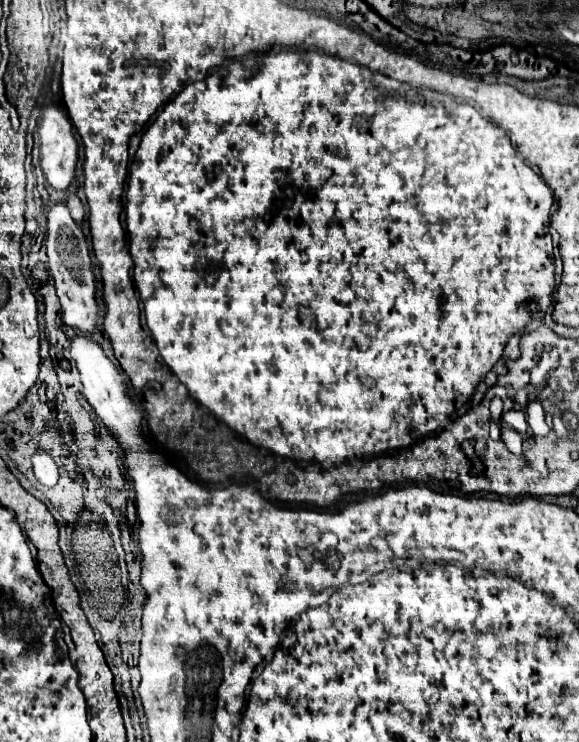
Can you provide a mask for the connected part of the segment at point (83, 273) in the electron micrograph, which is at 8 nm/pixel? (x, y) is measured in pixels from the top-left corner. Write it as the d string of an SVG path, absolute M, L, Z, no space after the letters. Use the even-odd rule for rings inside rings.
M54 202L52 208L46 214L46 226L48 226L48 238L46 238L46 250L48 250L48 268L54 278L56 294L62 302L62 320L64 324L72 326L76 332L92 334L96 330L96 318L98 318L98 306L96 306L96 278L92 274L92 258L88 252L86 236L82 232L82 226L78 226L64 202Z

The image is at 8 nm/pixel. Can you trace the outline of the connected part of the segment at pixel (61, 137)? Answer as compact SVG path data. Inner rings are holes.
M48 106L42 114L40 124L40 164L50 186L64 190L74 180L74 170L78 162L78 142L74 138L74 128L68 116L56 108Z

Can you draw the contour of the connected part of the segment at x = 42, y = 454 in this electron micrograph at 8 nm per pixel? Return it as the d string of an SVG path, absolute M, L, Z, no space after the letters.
M38 450L34 456L32 456L32 470L34 470L34 476L44 484L44 486L54 486L58 482L58 476L60 476L60 468L54 460L54 456L46 450Z

